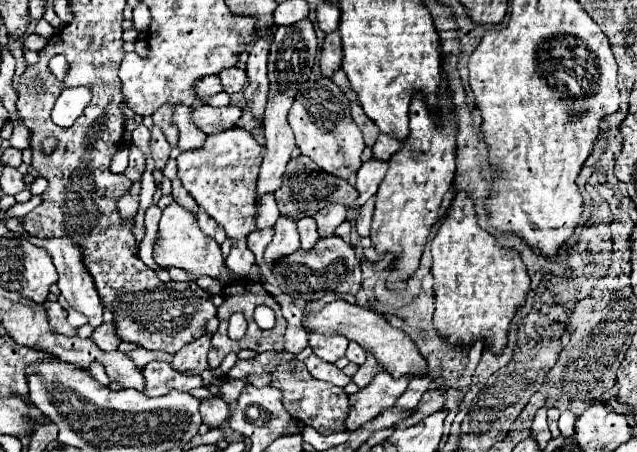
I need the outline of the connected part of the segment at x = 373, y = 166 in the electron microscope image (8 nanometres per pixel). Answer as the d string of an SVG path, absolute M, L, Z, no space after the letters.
M370 159L368 163L364 163L360 169L358 169L358 173L356 173L356 191L360 193L358 195L358 199L356 199L356 203L352 203L350 205L350 209L354 209L354 211L358 211L372 195L376 195L376 191L378 191L378 185L382 183L382 179L384 179L384 175L386 175L386 169L388 169L388 163L384 163L384 161L378 161L378 159Z

